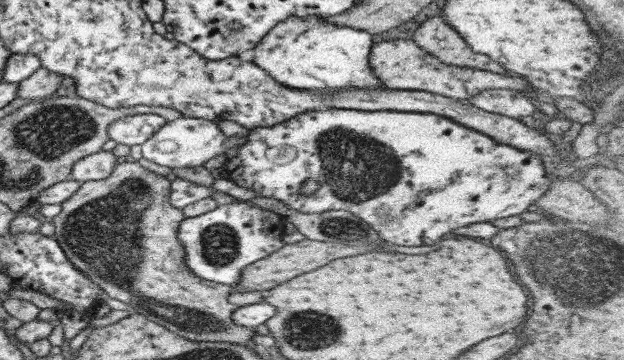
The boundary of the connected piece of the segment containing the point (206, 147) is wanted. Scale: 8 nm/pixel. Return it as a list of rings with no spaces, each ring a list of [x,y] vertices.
[[[179,117],[166,122],[158,131],[155,131],[147,141],[140,145],[143,159],[163,165],[163,167],[197,167],[205,161],[224,155],[223,141],[226,135],[220,131],[220,127],[214,121],[206,121],[201,118]]]

